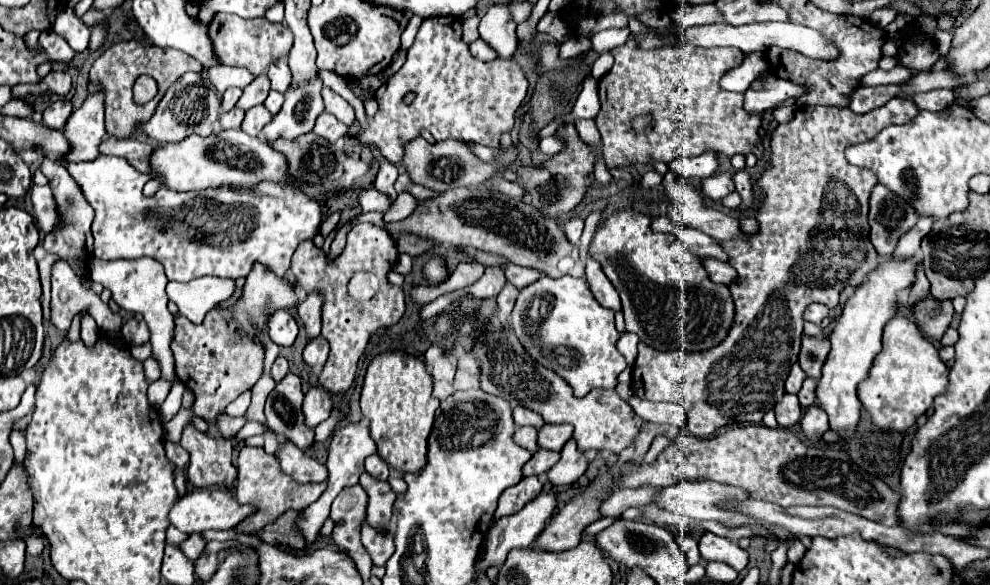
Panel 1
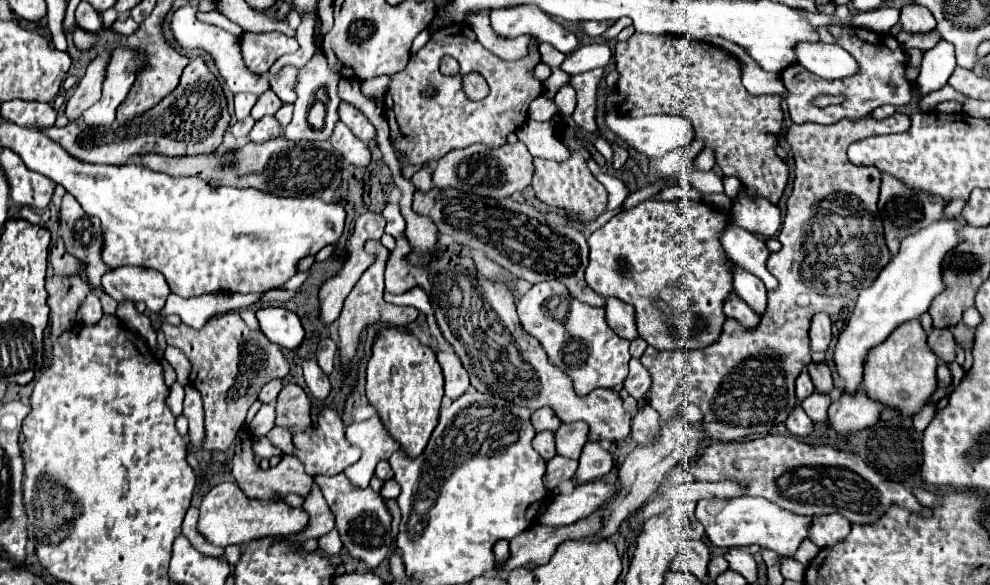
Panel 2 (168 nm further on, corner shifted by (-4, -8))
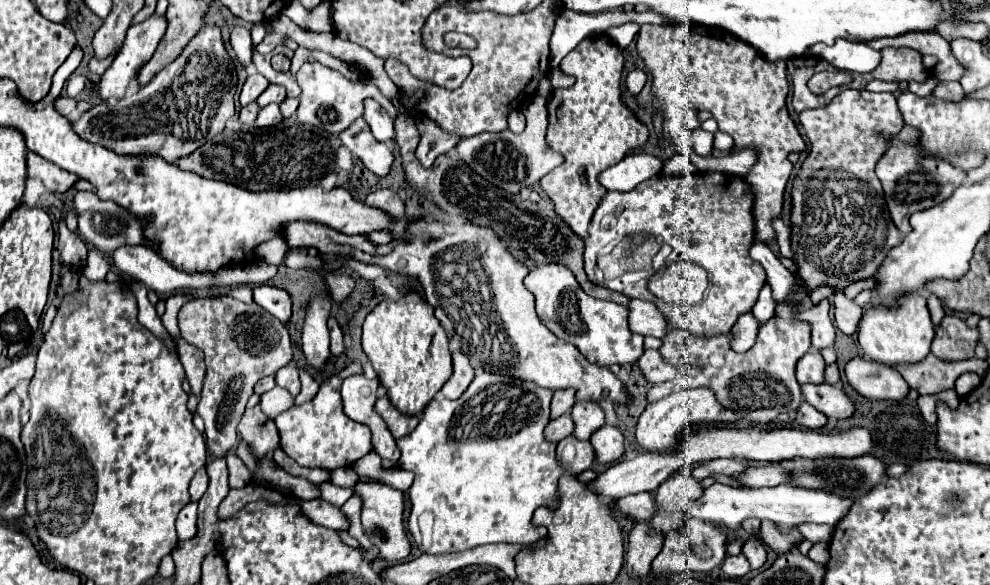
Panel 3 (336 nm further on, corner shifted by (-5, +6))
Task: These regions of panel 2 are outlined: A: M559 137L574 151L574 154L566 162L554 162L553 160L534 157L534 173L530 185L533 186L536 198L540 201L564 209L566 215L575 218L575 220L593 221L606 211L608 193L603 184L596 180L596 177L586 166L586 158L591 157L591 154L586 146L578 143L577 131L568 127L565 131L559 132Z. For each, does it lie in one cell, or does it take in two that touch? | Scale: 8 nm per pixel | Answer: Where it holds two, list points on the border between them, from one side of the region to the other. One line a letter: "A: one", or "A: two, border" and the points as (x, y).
A: one

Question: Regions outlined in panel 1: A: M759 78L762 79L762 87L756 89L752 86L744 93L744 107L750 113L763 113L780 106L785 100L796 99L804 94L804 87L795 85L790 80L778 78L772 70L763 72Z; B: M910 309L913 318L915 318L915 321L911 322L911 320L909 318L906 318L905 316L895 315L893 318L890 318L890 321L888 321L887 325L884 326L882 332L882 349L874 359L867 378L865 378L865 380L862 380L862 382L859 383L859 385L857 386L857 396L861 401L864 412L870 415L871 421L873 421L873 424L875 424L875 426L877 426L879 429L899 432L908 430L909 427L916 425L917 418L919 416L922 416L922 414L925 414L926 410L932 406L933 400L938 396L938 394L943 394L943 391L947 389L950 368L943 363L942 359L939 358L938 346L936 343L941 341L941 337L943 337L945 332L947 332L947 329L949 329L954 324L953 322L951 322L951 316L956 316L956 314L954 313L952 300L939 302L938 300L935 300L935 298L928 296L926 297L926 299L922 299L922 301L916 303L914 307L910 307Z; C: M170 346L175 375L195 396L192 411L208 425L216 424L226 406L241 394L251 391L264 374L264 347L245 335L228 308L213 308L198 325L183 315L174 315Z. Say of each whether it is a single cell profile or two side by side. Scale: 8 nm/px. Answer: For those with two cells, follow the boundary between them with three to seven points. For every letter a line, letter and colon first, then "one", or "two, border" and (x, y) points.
A: one
B: two, border (914, 321), (919, 330), (935, 343)
C: one

